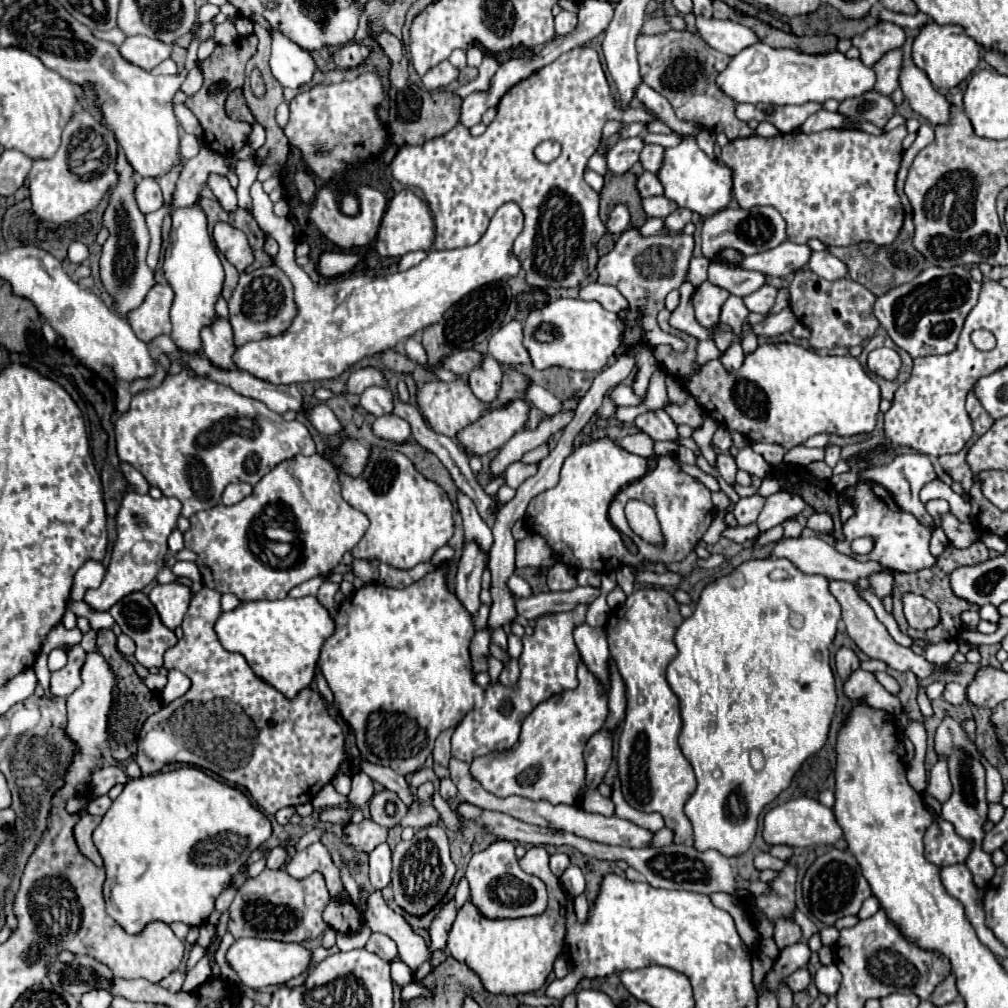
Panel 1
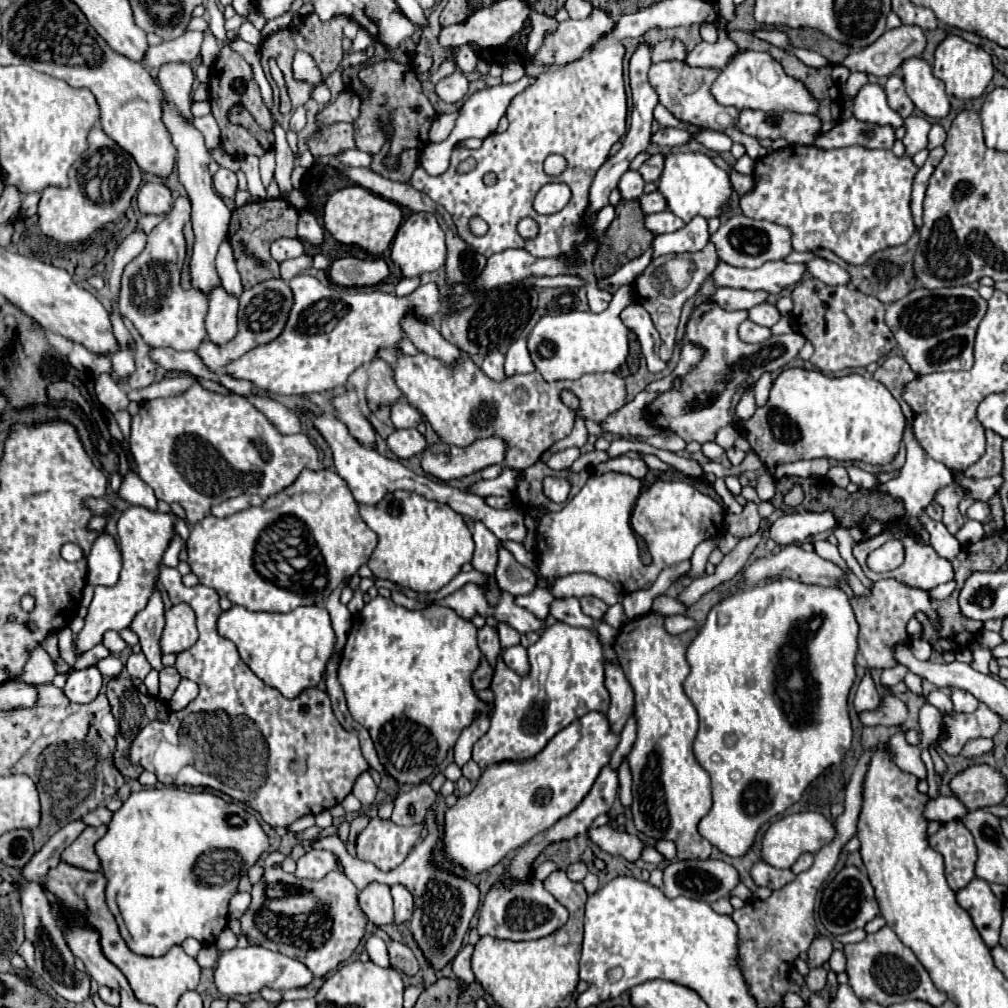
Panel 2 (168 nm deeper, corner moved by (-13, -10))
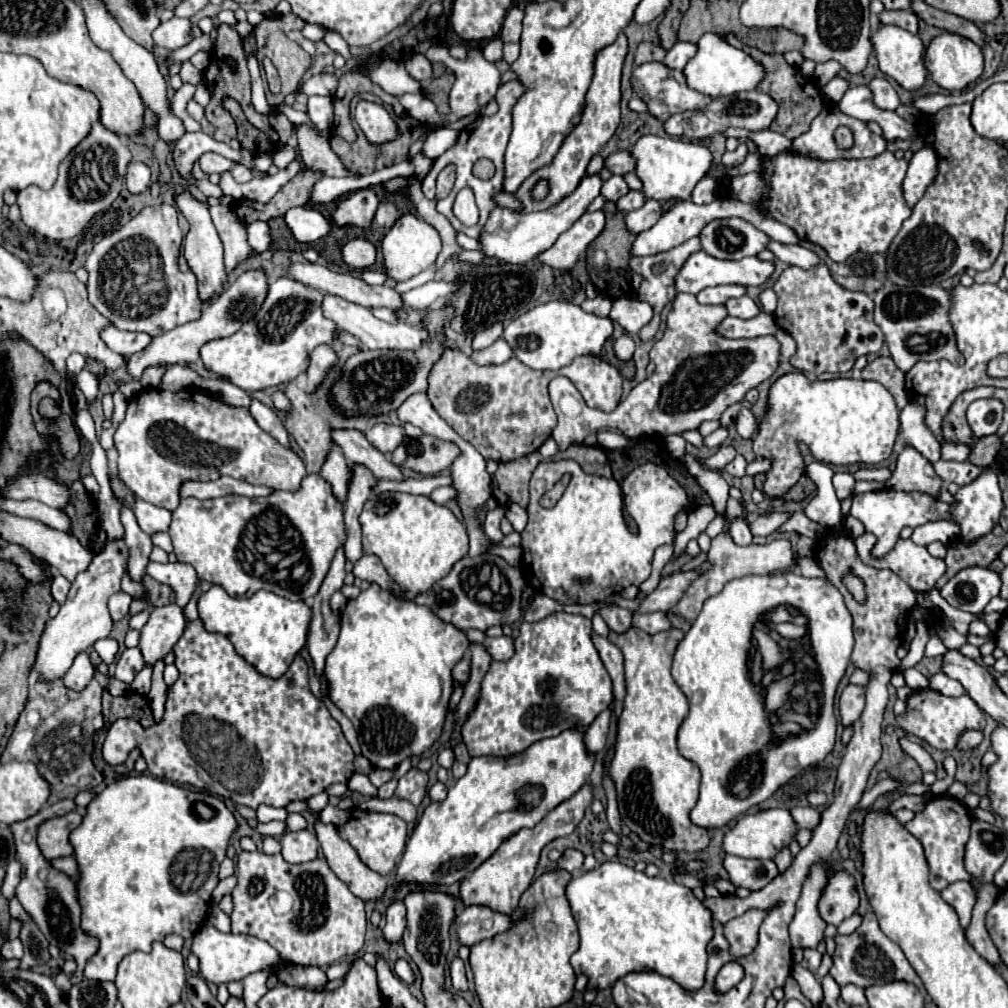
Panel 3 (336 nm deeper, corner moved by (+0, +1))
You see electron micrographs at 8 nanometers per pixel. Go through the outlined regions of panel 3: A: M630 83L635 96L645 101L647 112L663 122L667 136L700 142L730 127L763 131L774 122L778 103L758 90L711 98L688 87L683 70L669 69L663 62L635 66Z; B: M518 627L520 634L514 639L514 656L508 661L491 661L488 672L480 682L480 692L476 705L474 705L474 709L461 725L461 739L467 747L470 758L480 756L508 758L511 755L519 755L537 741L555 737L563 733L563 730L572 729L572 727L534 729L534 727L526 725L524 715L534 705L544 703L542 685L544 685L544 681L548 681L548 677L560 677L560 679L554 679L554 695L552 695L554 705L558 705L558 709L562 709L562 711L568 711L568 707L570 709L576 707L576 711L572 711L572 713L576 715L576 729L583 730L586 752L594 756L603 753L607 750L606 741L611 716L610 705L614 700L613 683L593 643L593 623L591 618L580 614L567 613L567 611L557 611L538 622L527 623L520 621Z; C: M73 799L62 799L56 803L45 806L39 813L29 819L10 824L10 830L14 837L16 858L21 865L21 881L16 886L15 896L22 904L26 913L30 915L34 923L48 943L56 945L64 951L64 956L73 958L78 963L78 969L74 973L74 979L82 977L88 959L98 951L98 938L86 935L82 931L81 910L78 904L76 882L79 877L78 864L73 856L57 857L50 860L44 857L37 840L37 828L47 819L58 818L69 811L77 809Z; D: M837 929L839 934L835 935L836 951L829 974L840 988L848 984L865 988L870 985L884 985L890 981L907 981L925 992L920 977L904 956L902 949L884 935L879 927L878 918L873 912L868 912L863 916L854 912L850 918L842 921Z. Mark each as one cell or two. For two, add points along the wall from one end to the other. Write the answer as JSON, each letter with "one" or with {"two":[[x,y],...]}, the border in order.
{"A":{"two":[[711,98],[704,106],[677,112],[663,122]]},"B":{"two":[[609,708],[605,708],[583,730]]},"C":{"two":[[51,862],[55,868],[63,870],[75,882]]},"D":{"two":[[863,916],[859,925],[852,932],[849,934],[838,934]]}}

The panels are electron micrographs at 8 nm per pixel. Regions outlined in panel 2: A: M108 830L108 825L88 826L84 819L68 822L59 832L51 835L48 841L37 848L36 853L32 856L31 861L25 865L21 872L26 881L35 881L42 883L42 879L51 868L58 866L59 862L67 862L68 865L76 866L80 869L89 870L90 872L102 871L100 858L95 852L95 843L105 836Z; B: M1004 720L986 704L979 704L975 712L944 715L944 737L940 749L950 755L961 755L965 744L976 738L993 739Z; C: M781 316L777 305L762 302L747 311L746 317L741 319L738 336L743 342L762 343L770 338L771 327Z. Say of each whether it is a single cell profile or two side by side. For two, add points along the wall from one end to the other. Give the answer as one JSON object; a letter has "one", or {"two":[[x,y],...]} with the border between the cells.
{"A":{"two":[[87,824],[62,851],[60,854],[62,860]]},"B":"one","C":{"two":[[745,317],[758,323],[770,329]]}}

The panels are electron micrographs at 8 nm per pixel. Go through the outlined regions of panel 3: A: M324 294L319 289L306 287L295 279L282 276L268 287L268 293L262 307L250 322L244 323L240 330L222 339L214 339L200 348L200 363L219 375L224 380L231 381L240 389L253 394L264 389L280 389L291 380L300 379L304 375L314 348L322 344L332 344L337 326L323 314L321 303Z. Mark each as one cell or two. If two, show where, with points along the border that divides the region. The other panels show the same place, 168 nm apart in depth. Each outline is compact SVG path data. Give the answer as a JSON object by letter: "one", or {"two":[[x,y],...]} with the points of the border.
{"A":"one"}

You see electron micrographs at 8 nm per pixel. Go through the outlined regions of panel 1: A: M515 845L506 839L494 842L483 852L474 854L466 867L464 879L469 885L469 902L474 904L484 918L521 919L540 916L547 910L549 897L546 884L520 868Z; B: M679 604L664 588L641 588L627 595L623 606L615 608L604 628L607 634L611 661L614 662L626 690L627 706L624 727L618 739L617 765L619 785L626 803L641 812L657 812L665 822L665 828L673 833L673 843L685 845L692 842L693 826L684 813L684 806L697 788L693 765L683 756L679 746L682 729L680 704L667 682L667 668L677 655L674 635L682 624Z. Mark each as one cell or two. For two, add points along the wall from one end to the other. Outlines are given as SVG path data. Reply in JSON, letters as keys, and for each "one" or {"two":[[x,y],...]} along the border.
{"A":"one","B":"one"}

